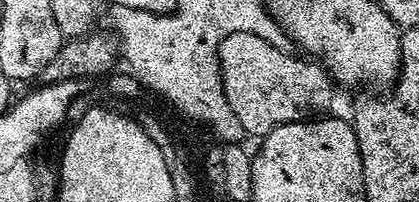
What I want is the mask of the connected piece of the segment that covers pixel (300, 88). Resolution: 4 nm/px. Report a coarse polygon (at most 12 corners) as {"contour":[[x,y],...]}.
{"contour":[[253,32],[219,45],[248,135],[322,115],[333,82]]}

